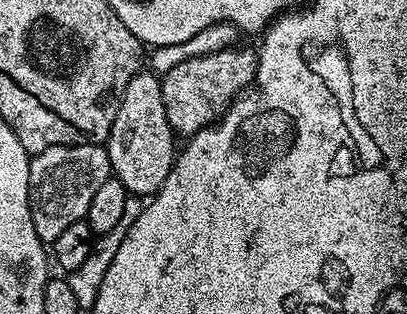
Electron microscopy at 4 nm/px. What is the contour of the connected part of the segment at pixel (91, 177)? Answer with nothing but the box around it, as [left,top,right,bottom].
[28,143,111,245]

